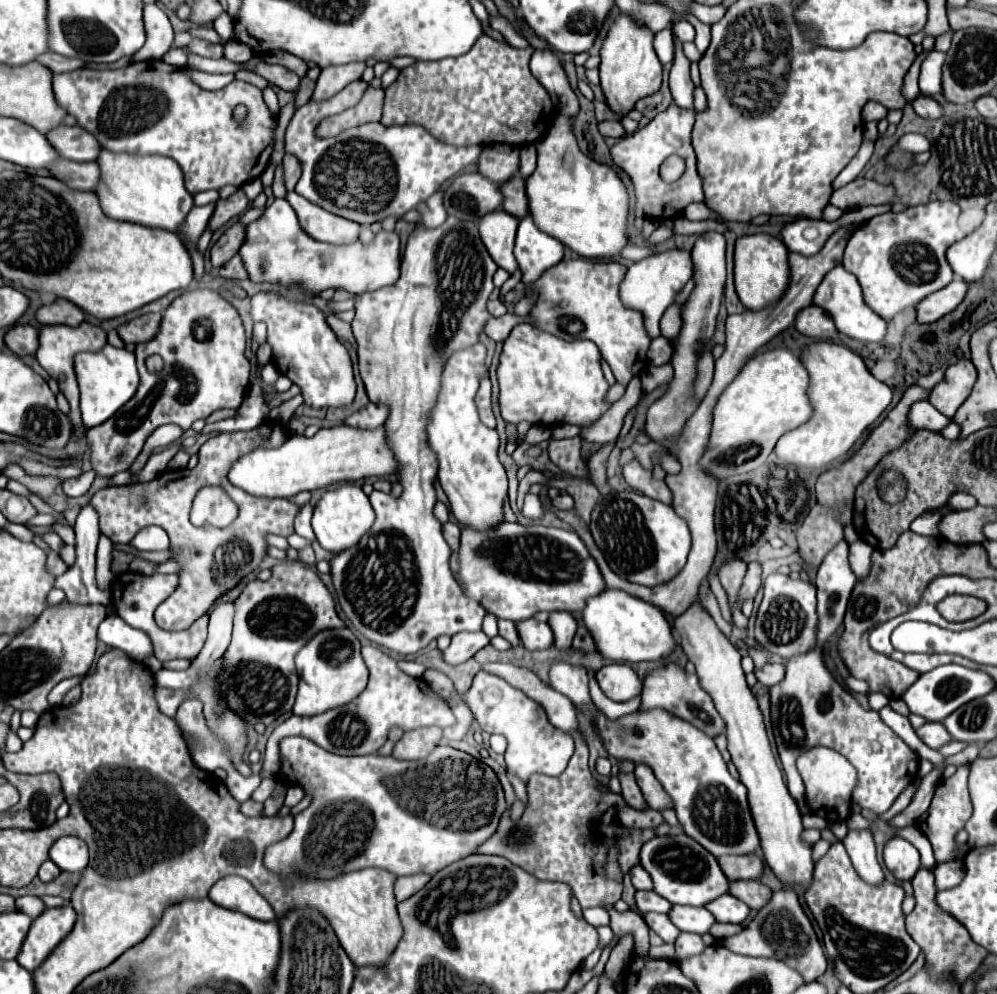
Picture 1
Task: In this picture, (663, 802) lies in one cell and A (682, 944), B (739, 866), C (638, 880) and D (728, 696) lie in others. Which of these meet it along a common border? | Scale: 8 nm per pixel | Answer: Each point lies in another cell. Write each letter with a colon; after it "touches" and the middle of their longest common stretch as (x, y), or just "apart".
A: apart
B: apart
C: apart
D: apart

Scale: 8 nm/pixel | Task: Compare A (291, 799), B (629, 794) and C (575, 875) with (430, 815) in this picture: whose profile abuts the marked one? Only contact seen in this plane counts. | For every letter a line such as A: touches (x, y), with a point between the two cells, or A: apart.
A: touches (299, 786)
B: apart
C: touches (493, 833)

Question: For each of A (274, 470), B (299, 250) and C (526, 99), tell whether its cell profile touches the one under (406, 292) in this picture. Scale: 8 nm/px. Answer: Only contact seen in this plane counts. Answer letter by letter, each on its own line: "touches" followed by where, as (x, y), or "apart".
A: touches (392, 449)
B: touches (384, 286)
C: apart

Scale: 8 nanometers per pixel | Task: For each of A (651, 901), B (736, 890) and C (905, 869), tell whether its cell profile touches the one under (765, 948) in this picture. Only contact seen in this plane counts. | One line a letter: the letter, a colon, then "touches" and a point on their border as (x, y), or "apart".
A: apart
B: touches (766, 902)
C: apart

